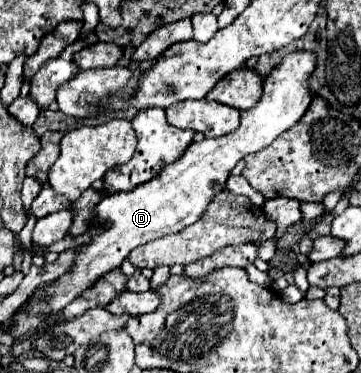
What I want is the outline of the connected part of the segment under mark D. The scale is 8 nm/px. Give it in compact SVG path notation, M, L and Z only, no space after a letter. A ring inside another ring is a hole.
M293 51L285 55L283 61L265 77L263 95L257 105L241 111L241 125L233 133L191 143L191 147L187 147L175 163L165 165L155 179L135 187L133 191L107 195L101 203L97 203L89 219L91 243L77 247L77 255L69 271L41 291L41 295L47 297L43 315L57 313L67 307L97 279L117 269L135 247L169 233L179 233L183 227L193 225L203 215L215 193L225 189L225 181L239 159L265 149L303 117L311 103L309 81L315 71L315 63L317 55L311 51Z

